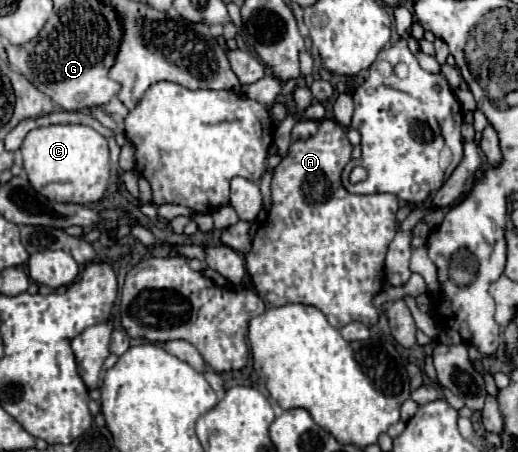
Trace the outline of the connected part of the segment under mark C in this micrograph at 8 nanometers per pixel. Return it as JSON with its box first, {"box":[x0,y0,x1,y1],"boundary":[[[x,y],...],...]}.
{"box":[22,125,110,205],"boundary":[[[48,125],[32,129],[22,143],[24,171],[30,185],[50,201],[68,201],[78,205],[102,199],[108,177],[110,157],[106,139],[86,125]]]}

